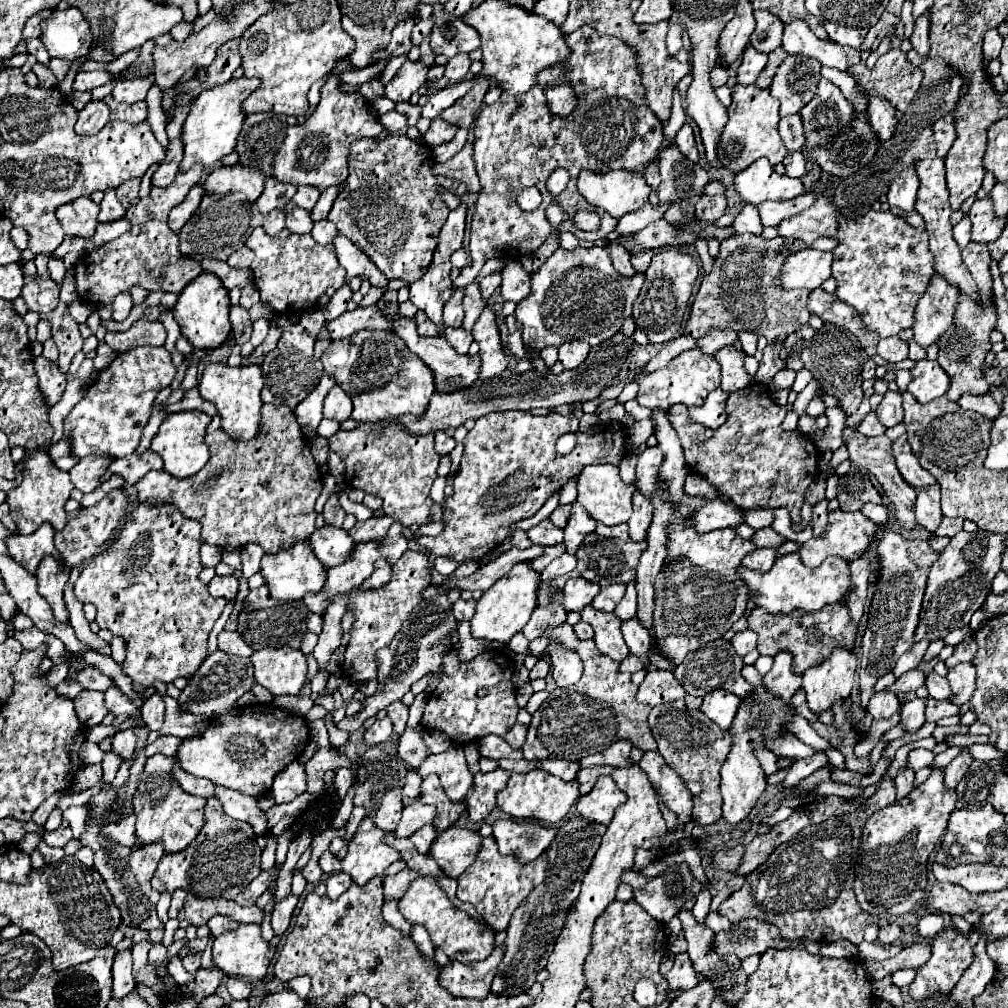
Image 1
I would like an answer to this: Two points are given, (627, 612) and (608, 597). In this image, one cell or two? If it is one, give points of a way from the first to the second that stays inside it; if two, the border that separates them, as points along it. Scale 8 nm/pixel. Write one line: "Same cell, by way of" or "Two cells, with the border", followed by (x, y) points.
Two cells, with the border (614, 612), (615, 608), (619, 605), (619, 602), (623, 599), (623, 596), (625, 595), (626, 585)

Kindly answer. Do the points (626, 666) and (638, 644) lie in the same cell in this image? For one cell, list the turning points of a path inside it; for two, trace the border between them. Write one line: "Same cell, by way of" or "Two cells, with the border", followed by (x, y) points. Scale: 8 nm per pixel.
Two cells, with the border (630, 653), (638, 654), (644, 660), (644, 663), (646, 663), (646, 669)

